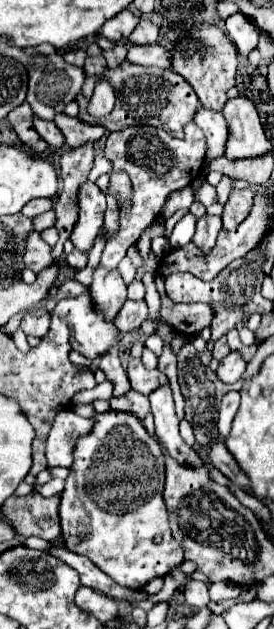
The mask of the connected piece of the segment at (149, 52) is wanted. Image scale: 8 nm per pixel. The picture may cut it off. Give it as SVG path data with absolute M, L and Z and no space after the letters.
M131 45L127 53L127 61L137 65L155 65L163 69L171 69L171 51L163 45Z

